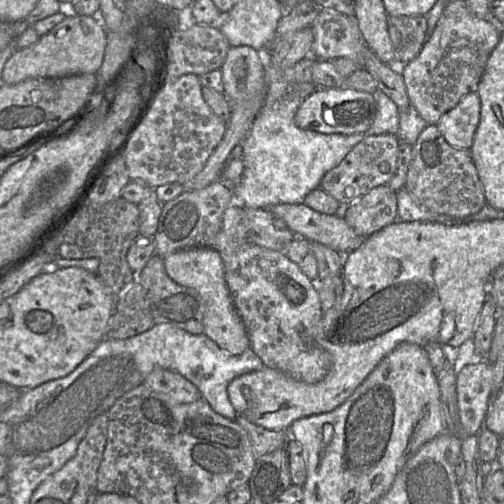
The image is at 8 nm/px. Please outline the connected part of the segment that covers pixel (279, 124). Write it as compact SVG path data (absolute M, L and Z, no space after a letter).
M310 54L283 72L270 68L270 86L266 99L248 134L230 154L231 159L241 158L244 171L233 190L234 205L246 208L269 209L278 204L302 204L308 193L320 188L323 176L336 167L347 153L364 138L372 135L398 136L400 110L382 91L375 95L377 110L371 126L364 132L351 135L319 133L299 128L295 114L304 99L289 97L290 84L313 83L312 66L316 59Z

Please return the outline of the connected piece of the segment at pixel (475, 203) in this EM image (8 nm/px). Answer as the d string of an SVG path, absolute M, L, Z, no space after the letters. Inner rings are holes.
M427 125L412 150L404 186L421 208L455 218L466 218L479 212L486 204L482 183L469 150L451 146L437 125Z

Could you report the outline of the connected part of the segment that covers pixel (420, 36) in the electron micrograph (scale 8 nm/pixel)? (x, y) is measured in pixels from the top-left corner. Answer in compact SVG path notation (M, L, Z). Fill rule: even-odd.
M388 15L387 25L397 63L403 66L414 60L428 38L426 15Z

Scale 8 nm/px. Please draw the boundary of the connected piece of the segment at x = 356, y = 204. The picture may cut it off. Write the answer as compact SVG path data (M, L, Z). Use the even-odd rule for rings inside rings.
M388 184L376 186L349 204L344 219L357 235L367 238L397 220L397 193Z

